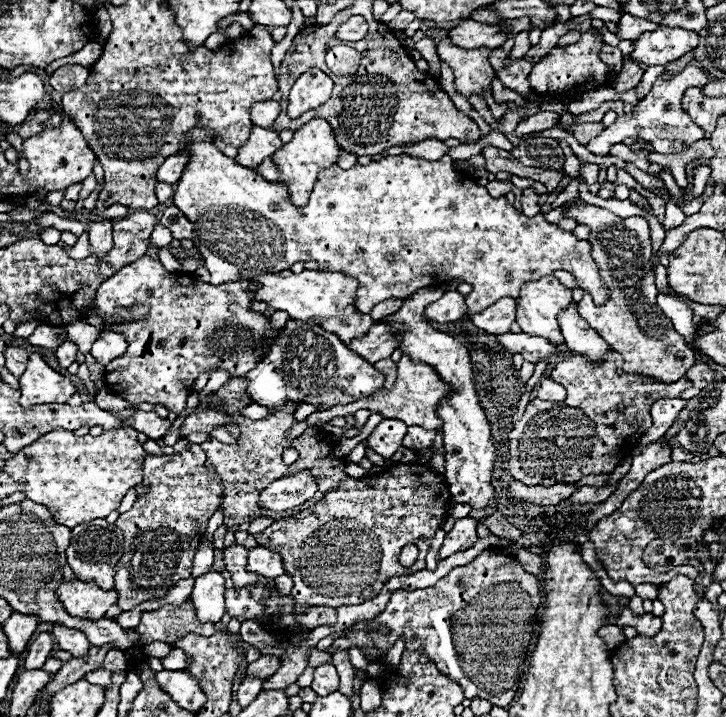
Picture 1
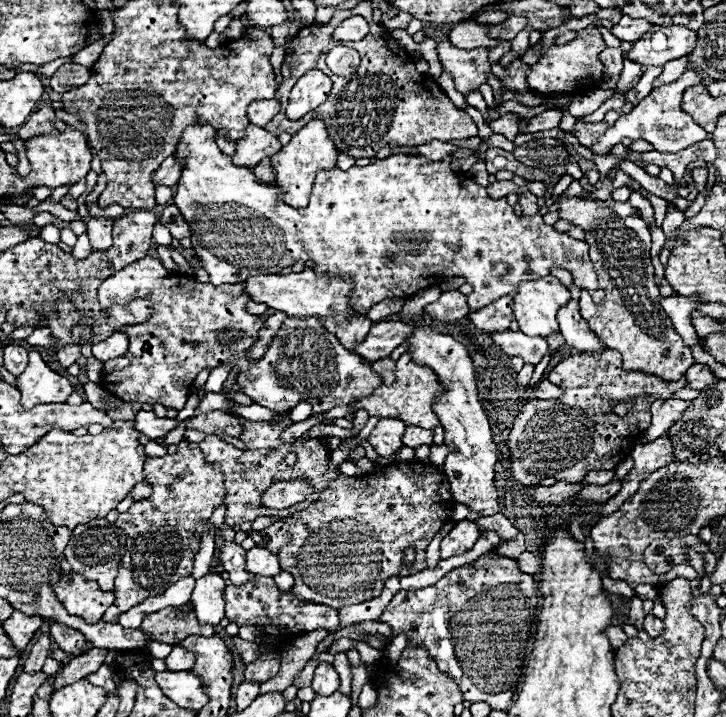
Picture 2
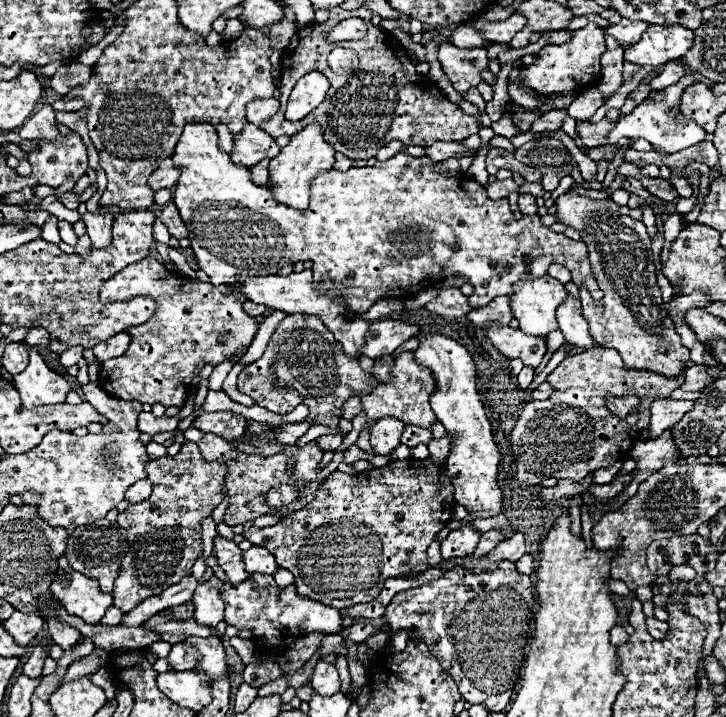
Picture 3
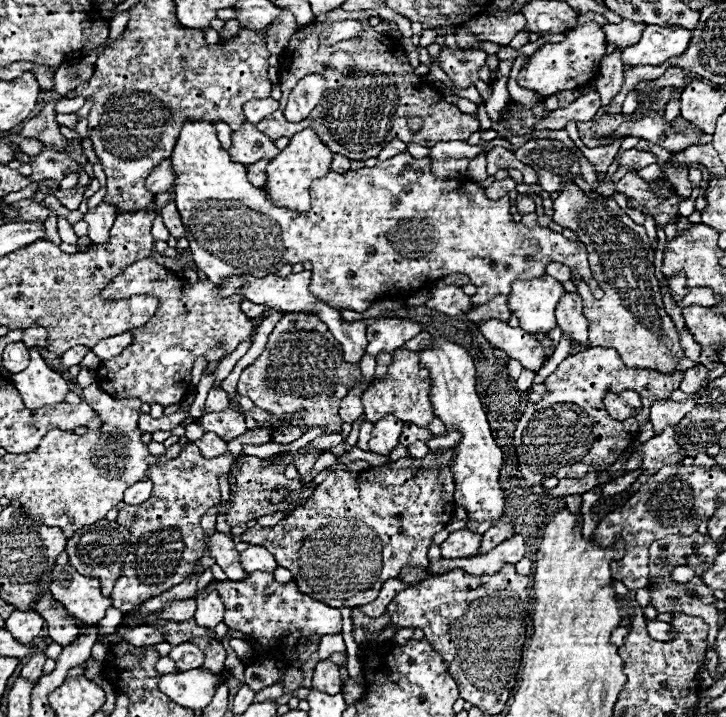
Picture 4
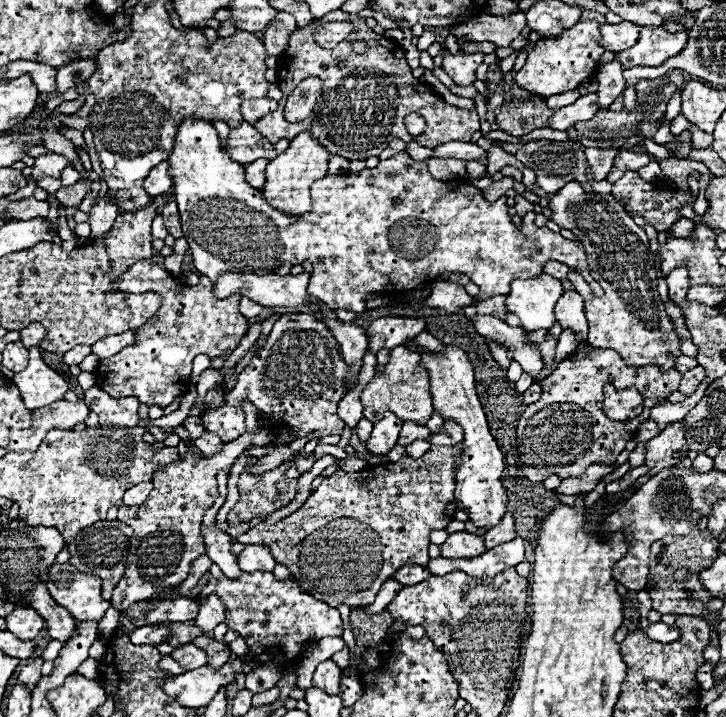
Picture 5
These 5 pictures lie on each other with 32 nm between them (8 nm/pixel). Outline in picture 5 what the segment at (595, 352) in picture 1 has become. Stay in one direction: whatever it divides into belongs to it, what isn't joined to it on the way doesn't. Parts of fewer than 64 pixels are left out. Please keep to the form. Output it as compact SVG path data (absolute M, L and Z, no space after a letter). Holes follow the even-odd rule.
M564 290L564 296L558 300L554 312L556 312L556 320L560 322L560 326L564 330L572 330L574 336L580 338L582 344L586 344L588 322L586 322L586 316L584 316L582 296L574 290Z

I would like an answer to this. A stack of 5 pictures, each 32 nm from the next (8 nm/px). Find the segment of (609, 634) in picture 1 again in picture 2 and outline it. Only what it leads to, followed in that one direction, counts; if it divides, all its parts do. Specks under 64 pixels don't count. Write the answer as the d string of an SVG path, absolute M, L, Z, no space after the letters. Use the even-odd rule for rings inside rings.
M608 626L608 628L604 630L604 634L608 636L608 642L610 642L612 648L618 648L620 644L624 644L624 642L628 640L628 636L626 636L624 630L622 630L622 626Z

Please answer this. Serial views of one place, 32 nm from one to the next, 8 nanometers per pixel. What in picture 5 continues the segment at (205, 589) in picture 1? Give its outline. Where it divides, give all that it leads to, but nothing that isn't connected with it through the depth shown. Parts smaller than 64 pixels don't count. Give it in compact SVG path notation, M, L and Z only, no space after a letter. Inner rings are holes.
M216 594L208 596L204 602L200 602L196 626L204 628L204 632L212 632L220 622L224 622L224 606Z

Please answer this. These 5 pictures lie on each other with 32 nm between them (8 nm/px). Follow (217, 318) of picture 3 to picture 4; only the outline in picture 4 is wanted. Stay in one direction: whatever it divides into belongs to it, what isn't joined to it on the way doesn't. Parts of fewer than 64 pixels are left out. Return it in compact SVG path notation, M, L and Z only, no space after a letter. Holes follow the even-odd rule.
M154 258L130 264L102 290L104 300L126 300L134 294L152 294L160 304L144 326L130 330L134 342L120 356L100 362L96 380L100 388L114 398L138 398L146 404L162 406L180 404L190 386L194 360L204 356L208 362L220 362L232 354L238 344L246 342L256 328L256 322L240 310L244 296L232 294L222 298L220 288L208 280L188 284L172 276L172 272Z

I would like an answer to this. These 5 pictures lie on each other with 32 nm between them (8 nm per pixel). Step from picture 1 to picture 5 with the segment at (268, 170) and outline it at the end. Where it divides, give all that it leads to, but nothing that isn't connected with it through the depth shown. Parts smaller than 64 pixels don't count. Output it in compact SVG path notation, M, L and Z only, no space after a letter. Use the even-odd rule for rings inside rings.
M260 158L260 160L256 160L256 162L246 166L246 180L248 180L248 184L252 184L254 188L262 188L264 186L264 182L266 182L266 176L264 176L266 164L268 164L268 160Z

